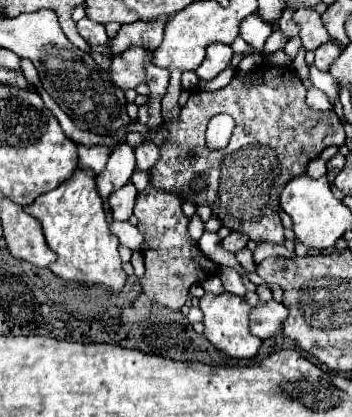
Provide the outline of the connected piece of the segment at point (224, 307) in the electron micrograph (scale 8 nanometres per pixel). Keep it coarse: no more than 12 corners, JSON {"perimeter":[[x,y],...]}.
{"perimeter":[[206,293],[204,335],[220,351],[250,359],[262,341],[248,329],[244,297]]}

